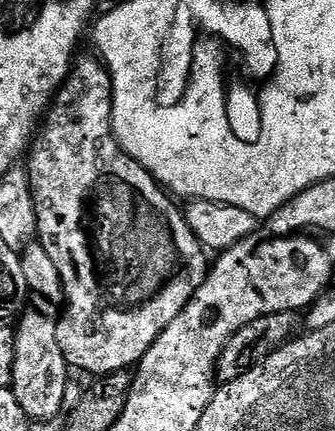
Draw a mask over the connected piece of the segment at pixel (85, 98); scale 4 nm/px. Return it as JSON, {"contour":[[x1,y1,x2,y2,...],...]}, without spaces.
{"contour":[[98,57,92,59,74,60,71,74,63,82,62,87,55,93,50,107,45,112,45,118,34,136,29,147,29,154,25,159,25,170,31,178,31,196,35,198,35,230,38,242,42,243,45,252,52,258,63,283,63,308,65,315,58,320,59,347,69,364,74,370,81,369,91,373,93,377,106,377,113,372,124,371,136,366,143,355,151,348,153,341,166,329,167,325,181,313,197,293,198,289,207,279,209,270,208,252,203,244,197,241,193,229,189,229,186,214,174,207,172,196,155,182,155,178,148,173,133,157,129,157,121,149,117,137,113,133,111,114,113,113,113,85,111,72,107,64]]}

